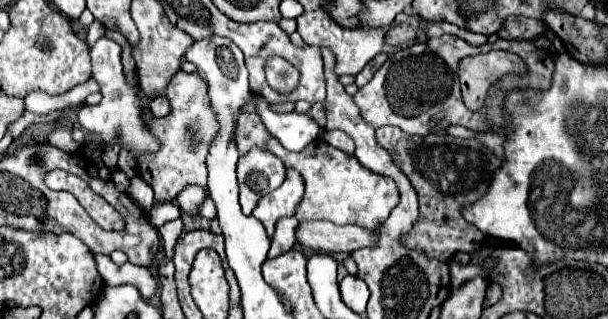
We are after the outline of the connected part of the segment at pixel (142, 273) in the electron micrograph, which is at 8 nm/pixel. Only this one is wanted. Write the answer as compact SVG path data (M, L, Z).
M101 253L95 255L95 263L97 263L97 271L101 279L107 285L127 285L127 283L135 285L143 299L153 297L153 293L157 291L157 281L153 279L147 267L139 267L131 263L117 267L109 255L101 255Z

